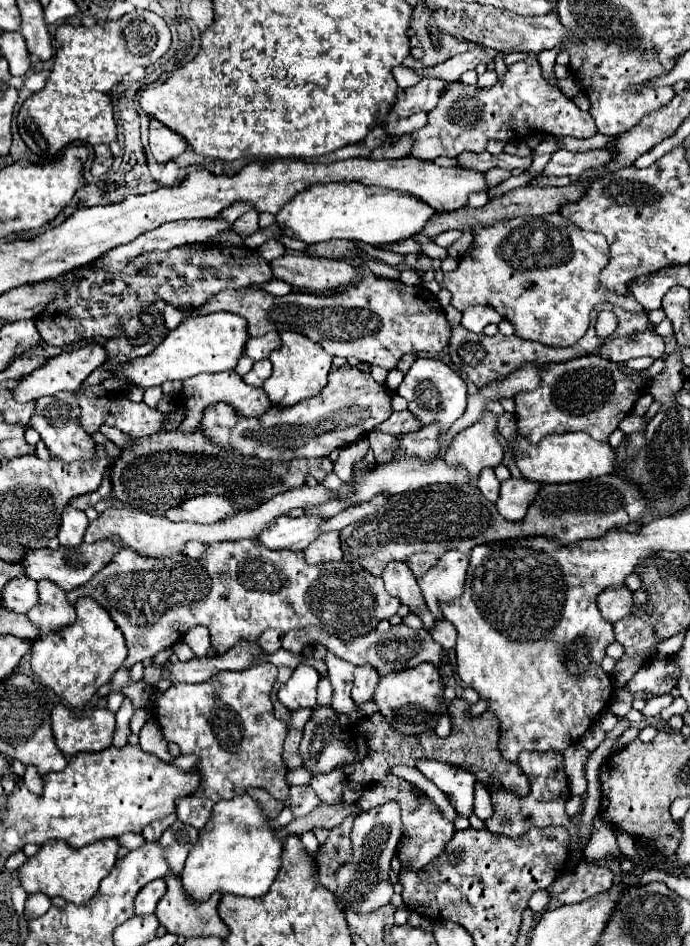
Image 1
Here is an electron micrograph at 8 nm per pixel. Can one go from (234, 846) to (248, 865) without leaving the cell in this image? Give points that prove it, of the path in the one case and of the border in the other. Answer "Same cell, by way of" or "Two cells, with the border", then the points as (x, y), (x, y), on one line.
Same cell, by way of (244, 855)

